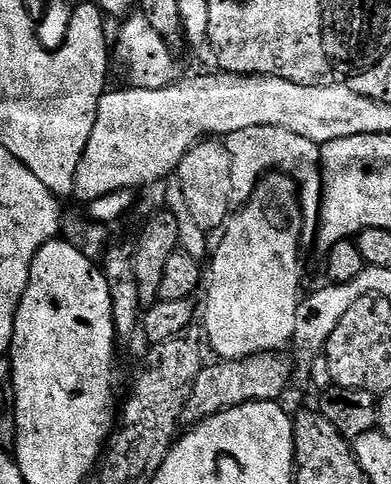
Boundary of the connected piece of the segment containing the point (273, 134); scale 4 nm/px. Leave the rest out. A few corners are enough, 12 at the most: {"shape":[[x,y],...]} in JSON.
{"shape":[[290,129],[227,136],[232,193],[247,204],[277,171],[296,183],[305,224],[319,224],[320,147]]}

